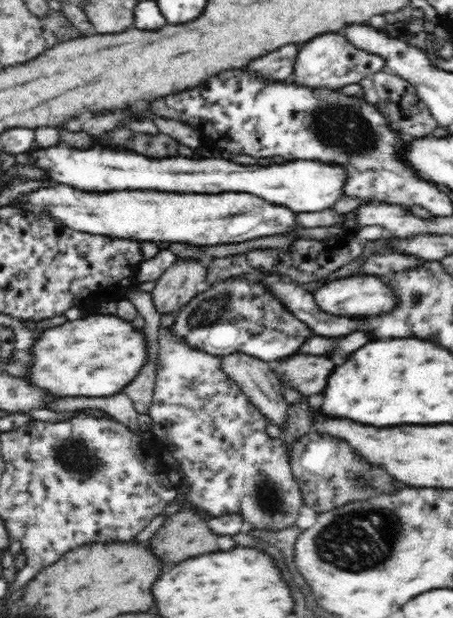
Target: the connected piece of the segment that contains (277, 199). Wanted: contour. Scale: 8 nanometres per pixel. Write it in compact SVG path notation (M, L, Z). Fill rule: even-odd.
M65 143L43 150L33 146L26 154L16 156L17 164L31 164L45 168L49 173L51 182L65 183L79 189L95 192L103 191L142 191L154 190L179 193L221 193L221 192L248 192L253 196L259 196L269 204L275 204L288 208L289 212L312 213L329 209L342 196L344 186L344 170L341 165L327 165L321 161L296 161L283 164L259 163L254 166L239 166L231 160L223 158L212 159L206 153L191 153L188 156L179 156L167 159L149 159L128 150L116 150L111 146L94 146L87 151L71 148Z

